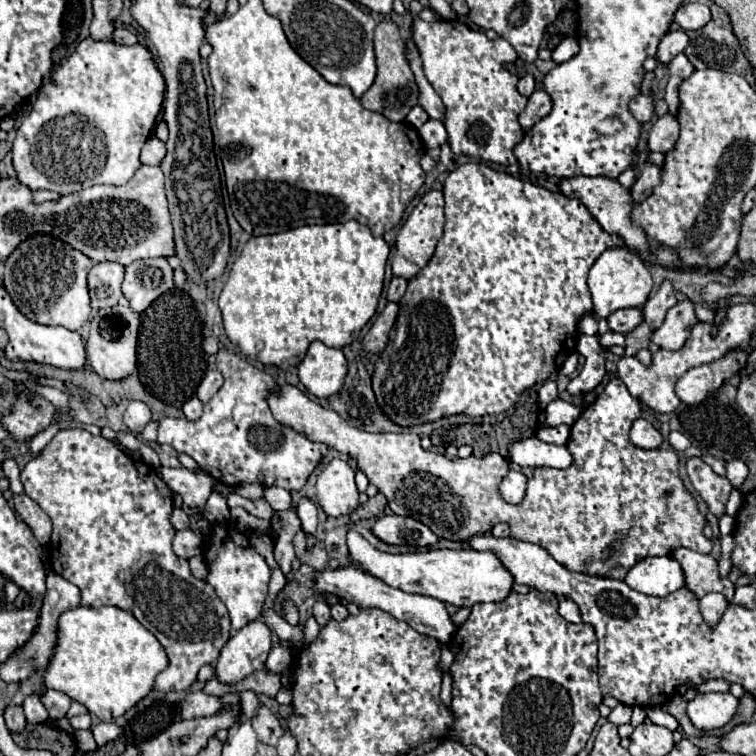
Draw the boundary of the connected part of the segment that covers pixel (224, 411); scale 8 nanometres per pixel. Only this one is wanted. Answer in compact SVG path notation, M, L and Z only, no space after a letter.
M225 349L217 353L217 369L225 383L209 403L205 403L201 419L161 419L157 443L171 445L175 451L187 453L207 475L223 485L237 487L243 483L259 483L261 487L283 487L289 493L301 491L307 477L325 457L327 447L323 443L309 441L305 435L281 425L271 415L267 399L279 385L269 373Z

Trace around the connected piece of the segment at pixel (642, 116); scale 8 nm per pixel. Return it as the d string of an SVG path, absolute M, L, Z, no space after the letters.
M637 95L631 103L629 103L629 111L633 113L633 117L639 123L647 123L653 117L655 105L653 105L653 97L651 95Z

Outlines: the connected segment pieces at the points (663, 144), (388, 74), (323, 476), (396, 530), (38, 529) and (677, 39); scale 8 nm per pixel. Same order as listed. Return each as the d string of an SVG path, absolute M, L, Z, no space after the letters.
M665 115L665 117L657 119L653 129L649 131L647 147L649 147L649 151L667 153L677 143L677 137L679 137L679 125L677 125L675 115Z
M383 19L375 29L375 57L377 57L377 77L375 83L361 95L361 103L369 111L383 113L391 121L403 121L413 105L419 101L419 87L415 83L413 71L403 55L405 41L399 35L399 29L393 21Z
M333 459L317 477L317 503L329 517L349 515L359 505L355 471L343 459Z
M381 515L373 525L373 533L393 545L431 547L437 543L437 535L427 525L401 515Z
M25 493L13 495L13 505L15 505L15 511L21 515L21 519L33 529L37 541L45 547L49 543L49 537L51 537L51 519L49 519L49 515Z
M677 29L677 31L669 31L661 41L659 41L659 47L657 47L657 59L661 63L669 63L675 55L683 53L685 51L685 45L689 43L689 37L685 35L685 31Z

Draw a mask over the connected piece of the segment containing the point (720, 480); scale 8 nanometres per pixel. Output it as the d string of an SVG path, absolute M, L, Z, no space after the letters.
M699 457L687 459L687 473L689 473L689 479L693 481L695 491L701 493L701 497L709 505L709 511L713 515L721 517L725 513L727 497L733 489L731 483L727 481L727 477L715 475L711 471L711 467L707 463L703 463Z

